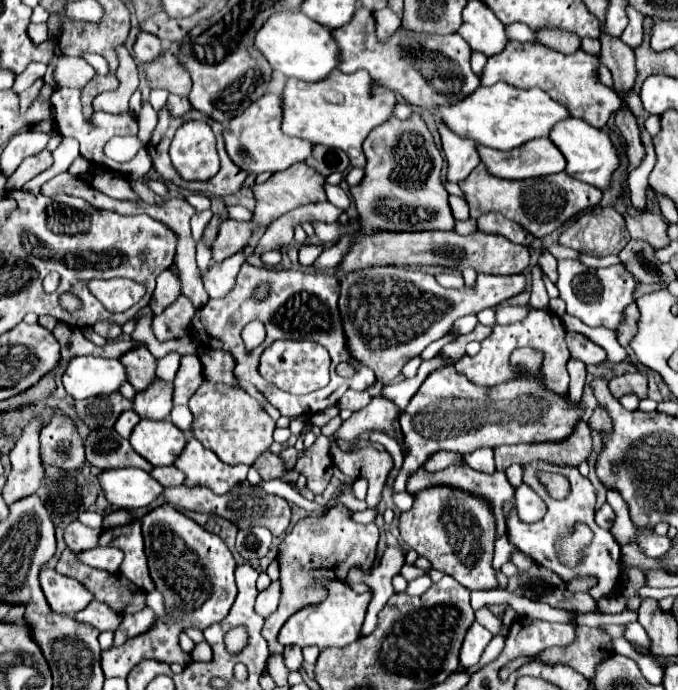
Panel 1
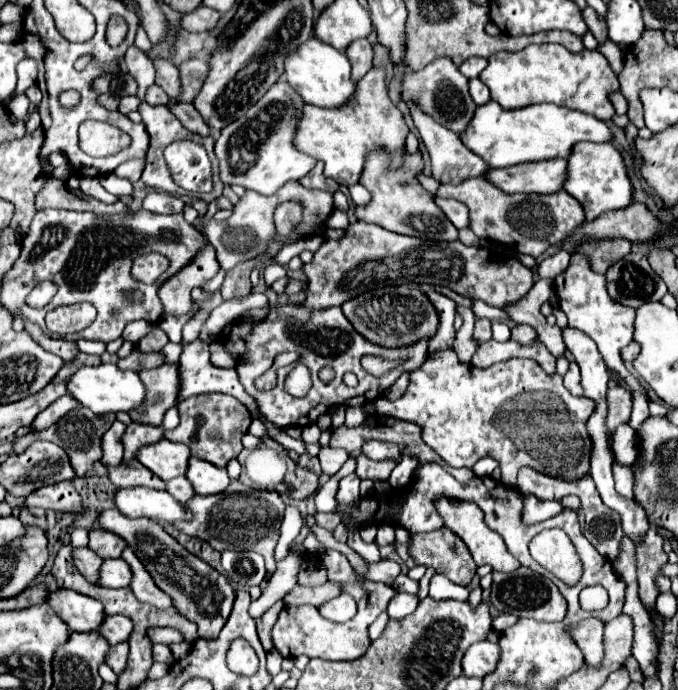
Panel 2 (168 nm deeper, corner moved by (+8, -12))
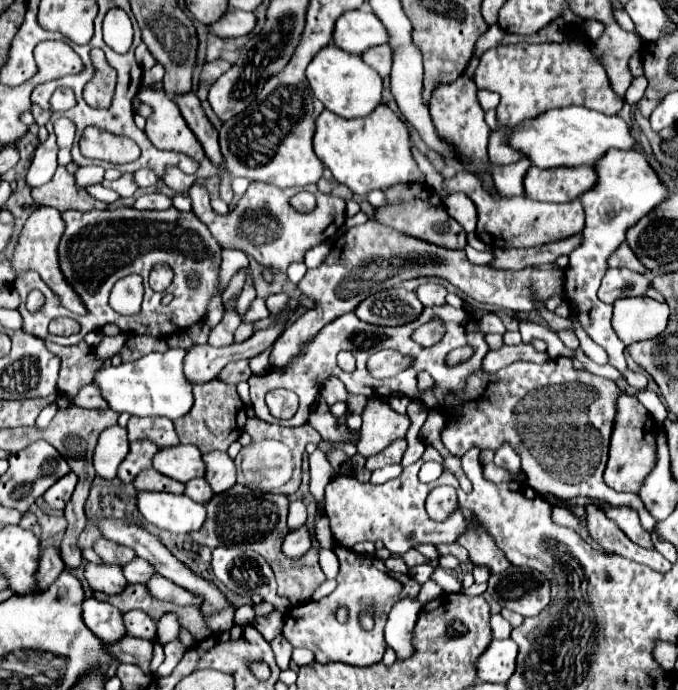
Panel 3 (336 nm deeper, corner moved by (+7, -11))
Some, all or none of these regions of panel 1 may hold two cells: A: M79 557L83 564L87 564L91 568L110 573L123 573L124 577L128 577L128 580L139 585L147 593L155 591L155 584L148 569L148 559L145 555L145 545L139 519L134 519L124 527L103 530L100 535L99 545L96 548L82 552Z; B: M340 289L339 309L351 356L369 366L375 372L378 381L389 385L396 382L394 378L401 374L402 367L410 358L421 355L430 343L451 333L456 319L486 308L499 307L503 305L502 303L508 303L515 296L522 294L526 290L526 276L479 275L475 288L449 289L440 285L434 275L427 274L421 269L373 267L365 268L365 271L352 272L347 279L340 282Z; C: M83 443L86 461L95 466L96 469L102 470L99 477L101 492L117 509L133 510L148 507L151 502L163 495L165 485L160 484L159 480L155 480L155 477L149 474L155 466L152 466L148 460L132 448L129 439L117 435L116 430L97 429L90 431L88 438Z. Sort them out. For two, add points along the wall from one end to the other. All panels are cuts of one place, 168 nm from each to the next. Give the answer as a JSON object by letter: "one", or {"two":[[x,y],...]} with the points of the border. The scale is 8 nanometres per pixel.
{"A":{"two":[[98,545],[115,546],[124,554],[119,565],[119,571]]},"B":"one","C":{"two":[[102,470],[104,468],[133,466],[140,467],[149,472]]}}

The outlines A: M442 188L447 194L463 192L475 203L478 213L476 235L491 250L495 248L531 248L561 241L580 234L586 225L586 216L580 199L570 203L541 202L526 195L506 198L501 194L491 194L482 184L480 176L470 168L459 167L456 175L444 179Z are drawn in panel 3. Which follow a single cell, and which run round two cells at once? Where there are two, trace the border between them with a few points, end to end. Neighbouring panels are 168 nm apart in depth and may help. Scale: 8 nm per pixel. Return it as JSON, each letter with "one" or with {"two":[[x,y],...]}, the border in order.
{"A":"one"}

